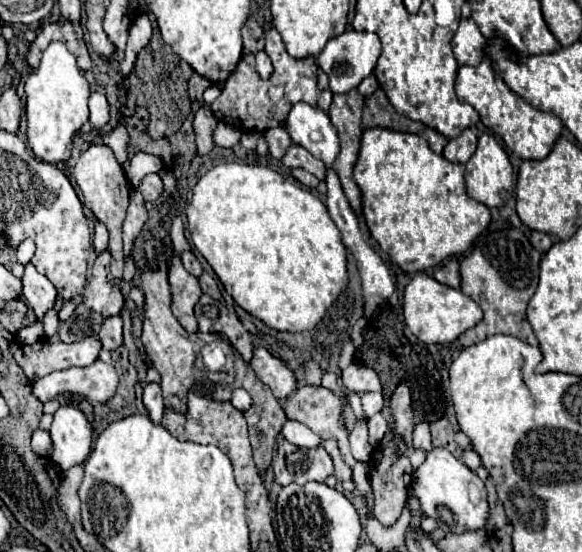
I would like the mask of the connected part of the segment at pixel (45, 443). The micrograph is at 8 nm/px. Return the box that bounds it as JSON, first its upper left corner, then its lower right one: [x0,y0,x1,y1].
[31,430,51,456]

